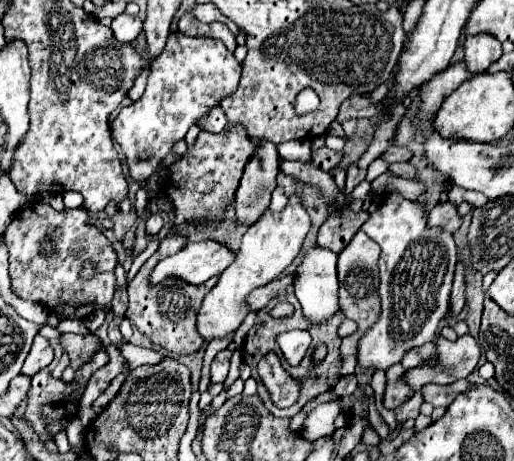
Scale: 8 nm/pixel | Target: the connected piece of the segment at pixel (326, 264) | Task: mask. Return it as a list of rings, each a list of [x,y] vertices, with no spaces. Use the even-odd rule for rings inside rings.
[[[318,245],[310,247],[304,253],[302,263],[296,267],[294,271],[294,295],[300,301],[304,315],[312,321],[312,323],[322,323],[326,319],[330,319],[340,307],[338,307],[338,277],[336,277],[336,253],[322,249]]]

